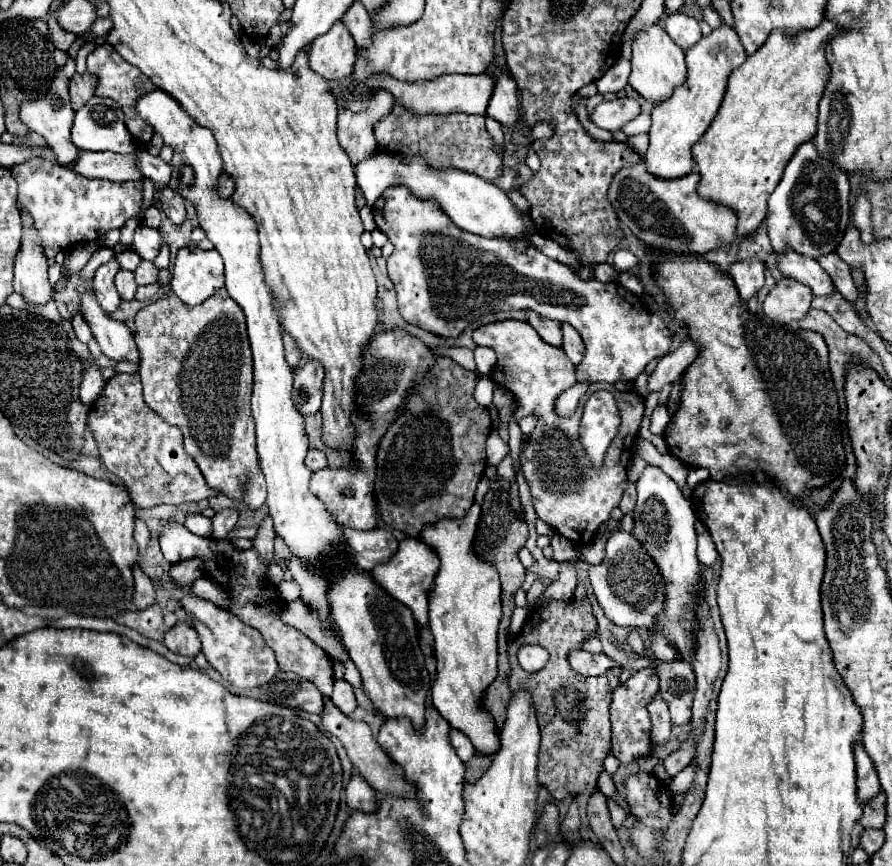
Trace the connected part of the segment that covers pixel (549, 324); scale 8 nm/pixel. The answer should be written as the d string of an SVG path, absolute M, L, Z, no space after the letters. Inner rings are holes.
M526 311L526 315L528 315L528 323L536 329L536 333L548 343L548 345L554 345L554 347L560 347L560 343L562 343L562 335L560 335L560 323L558 321L550 321L550 319L546 319L546 317L540 317L538 313L534 313L534 311Z

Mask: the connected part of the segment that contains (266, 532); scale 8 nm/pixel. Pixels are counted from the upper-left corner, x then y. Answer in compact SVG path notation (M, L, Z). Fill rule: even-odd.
M266 517L258 529L258 535L254 537L254 549L266 561L272 561L272 557L274 557L274 537L276 537L276 533L272 527L272 517Z

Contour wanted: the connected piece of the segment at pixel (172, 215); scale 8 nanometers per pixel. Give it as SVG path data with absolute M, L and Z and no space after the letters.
M166 187L162 191L162 199L160 199L160 209L166 213L166 217L176 223L182 225L186 221L186 207L184 207L184 199L172 191L170 187Z

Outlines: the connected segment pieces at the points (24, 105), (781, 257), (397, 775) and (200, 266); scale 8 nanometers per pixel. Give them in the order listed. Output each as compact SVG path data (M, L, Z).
M68 55L66 63L62 67L58 67L56 77L52 79L46 95L36 97L36 99L28 99L20 103L20 121L30 129L30 133L38 133L46 139L46 143L54 149L56 159L60 165L70 165L76 161L80 149L76 149L70 141L70 127L72 127L72 119L74 119L74 109L70 105L70 77L76 73L76 59L72 59Z
M786 247L784 253L776 253L776 265L784 277L792 277L808 285L814 295L830 295L834 291L832 279L812 257L796 253L792 247Z
M324 697L324 711L322 711L322 725L324 729L338 737L352 761L352 765L358 769L358 773L362 775L362 779L376 791L380 793L396 793L396 795L408 795L410 793L410 785L404 781L402 777L402 769L398 765L392 765L392 761L388 759L388 755L382 751L382 747L374 741L372 731L366 723L362 721L352 721L350 717L346 717L328 697Z
M184 247L178 251L172 271L172 293L186 305L198 305L214 295L224 285L224 263L216 249L204 251L198 247Z

